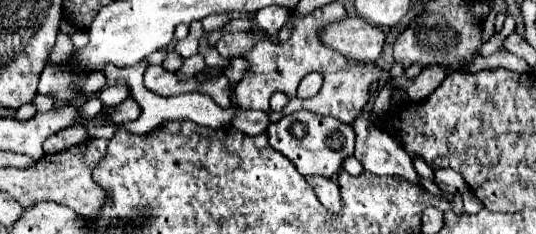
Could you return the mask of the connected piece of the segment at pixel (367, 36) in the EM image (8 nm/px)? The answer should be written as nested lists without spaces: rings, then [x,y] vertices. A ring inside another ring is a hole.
[[[347,17],[323,29],[323,43],[331,45],[347,59],[359,63],[375,63],[383,51],[385,33],[361,17]]]

